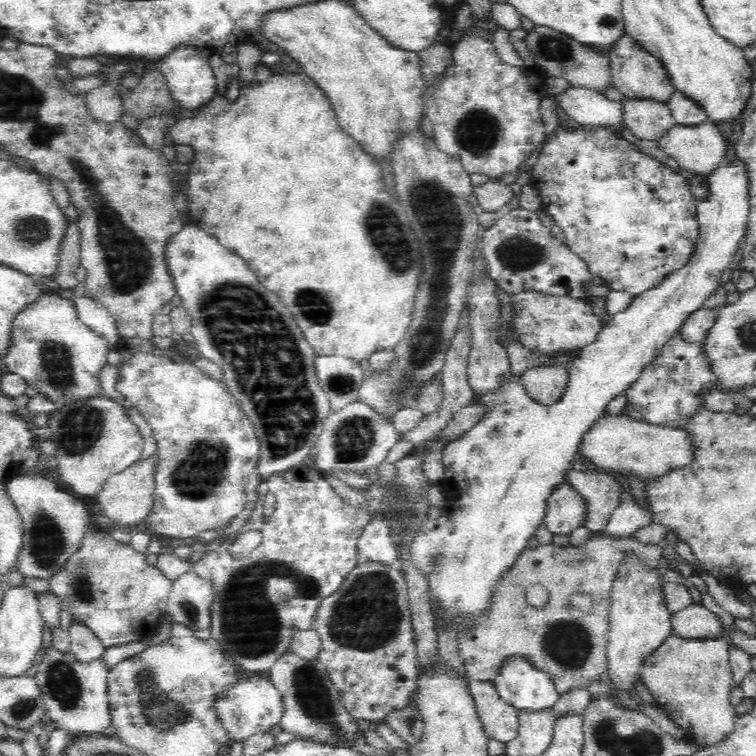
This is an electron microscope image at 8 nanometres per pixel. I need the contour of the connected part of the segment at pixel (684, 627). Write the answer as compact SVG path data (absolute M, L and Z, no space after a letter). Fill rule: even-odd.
M692 603L671 615L671 634L679 638L722 638L724 626L718 615L701 603Z

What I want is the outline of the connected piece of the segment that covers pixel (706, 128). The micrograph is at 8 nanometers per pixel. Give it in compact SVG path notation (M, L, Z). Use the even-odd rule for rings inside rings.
M708 120L694 126L685 126L676 123L674 128L664 134L657 142L668 156L674 158L678 162L680 169L690 171L696 175L710 175L718 164L725 158L726 139L724 138L718 127Z

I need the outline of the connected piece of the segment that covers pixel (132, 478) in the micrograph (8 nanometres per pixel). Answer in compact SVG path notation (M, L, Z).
M154 455L150 458L144 458L144 460L138 459L128 468L122 469L106 479L96 496L98 496L98 502L104 511L103 516L112 521L113 527L120 529L136 527L138 524L144 523L151 513L154 505L153 492L155 490L158 458L157 455Z

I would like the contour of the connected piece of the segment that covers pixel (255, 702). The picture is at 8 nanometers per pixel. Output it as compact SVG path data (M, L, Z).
M248 678L238 681L228 688L228 692L216 700L216 710L222 725L226 727L229 736L229 744L237 740L246 740L256 733L268 732L279 724L284 715L284 693L274 686L271 680L266 678Z

